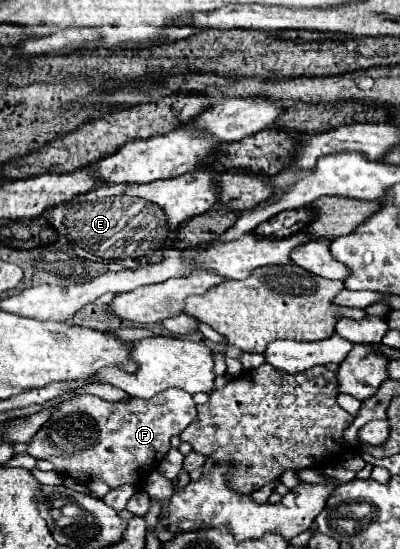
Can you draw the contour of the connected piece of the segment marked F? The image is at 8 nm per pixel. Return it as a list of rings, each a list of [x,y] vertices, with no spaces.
[[[169,387],[151,399],[127,397],[121,403],[111,403],[97,395],[79,395],[61,403],[61,407],[51,415],[51,421],[47,421],[47,425],[43,425],[43,429],[39,429],[39,433],[31,439],[27,453],[37,459],[47,459],[55,465],[57,473],[79,483],[103,481],[111,489],[117,489],[121,485],[141,487],[147,473],[157,465],[157,459],[163,459],[171,449],[169,439],[173,435],[179,435],[195,419],[195,413],[195,401],[191,393],[185,393],[179,387]]]

